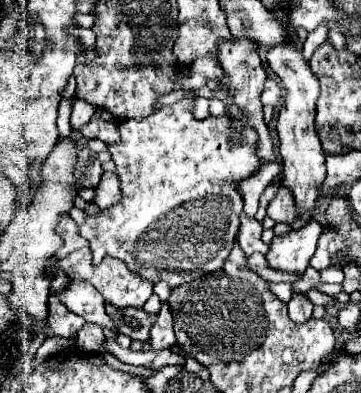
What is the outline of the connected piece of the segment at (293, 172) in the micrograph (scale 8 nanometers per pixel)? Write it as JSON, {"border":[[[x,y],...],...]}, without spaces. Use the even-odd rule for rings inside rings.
{"border":[[[294,39],[282,45],[274,45],[266,53],[268,67],[280,79],[284,87],[282,105],[278,109],[276,131],[280,137],[280,155],[284,161],[284,185],[292,189],[298,205],[298,214],[311,212],[316,205],[320,186],[326,177],[326,157],[320,147],[320,139],[314,129],[314,115],[316,115],[316,101],[320,95],[320,83],[310,71],[308,61],[302,55],[302,49],[294,45]]]}

